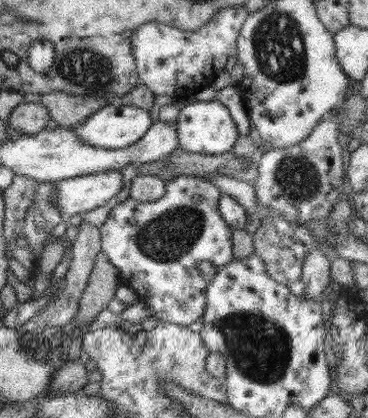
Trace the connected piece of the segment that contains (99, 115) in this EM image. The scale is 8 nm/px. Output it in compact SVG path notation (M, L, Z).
M107 103L71 130L89 147L125 149L151 127L153 120L149 115L149 111L137 106Z

